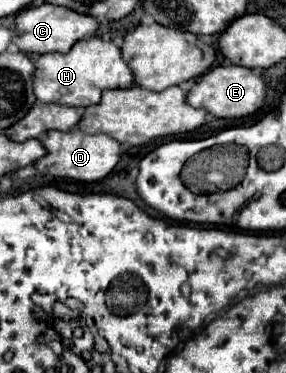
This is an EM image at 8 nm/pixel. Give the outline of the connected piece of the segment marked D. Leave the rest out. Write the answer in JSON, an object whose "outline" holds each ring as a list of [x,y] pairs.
{"outline":[[[51,130],[51,132],[45,132],[45,136],[41,136],[41,144],[47,148],[47,156],[39,158],[33,164],[39,174],[95,182],[95,180],[105,178],[119,162],[119,144],[113,138],[109,138],[107,134],[91,136],[81,130],[71,130],[71,132]]]}

